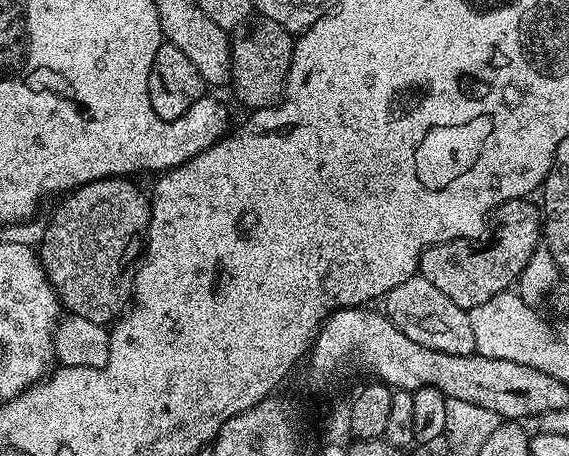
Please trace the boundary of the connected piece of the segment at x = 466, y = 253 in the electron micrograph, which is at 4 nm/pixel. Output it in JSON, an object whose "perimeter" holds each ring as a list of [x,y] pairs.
{"perimeter":[[[520,198],[495,209],[487,221],[486,232],[477,240],[450,240],[426,248],[419,259],[418,275],[433,282],[445,298],[468,310],[489,302],[493,294],[508,291],[541,246],[541,212],[531,202]]]}

